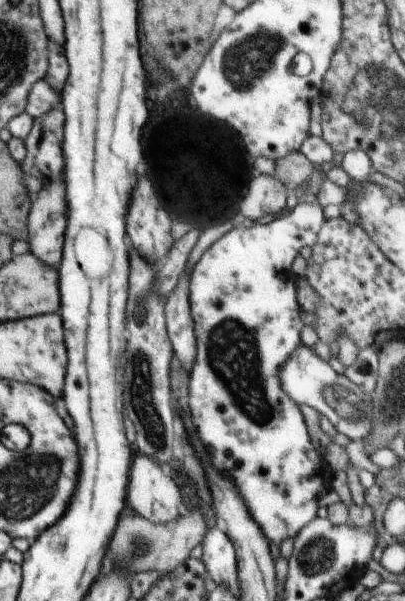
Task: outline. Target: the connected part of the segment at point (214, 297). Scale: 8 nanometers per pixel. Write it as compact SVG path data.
M313 198L302 200L294 207L284 218L276 218L276 220L268 224L263 225L259 222L241 224L240 222L240 226L236 226L230 232L224 234L202 254L202 258L194 266L194 270L190 274L189 300L197 343L197 354L187 380L188 408L190 408L192 424L196 426L196 432L198 432L198 438L202 442L202 446L206 446L206 452L211 455L212 464L216 467L218 466L223 474L230 476L230 480L234 480L234 486L238 488L238 494L242 496L250 516L262 528L262 532L268 538L268 542L278 545L282 544L286 538L294 538L302 528L310 524L314 518L317 518L318 500L325 487L322 479L323 458L314 450L314 444L312 444L312 438L310 438L308 433L299 405L295 404L294 400L282 389L280 381L280 368L286 364L286 360L294 354L294 350L301 344L300 334L304 327L300 316L302 309L297 300L296 284L292 280L295 277L291 270L292 263L296 255L300 253L301 248L312 247L316 243L318 234L326 220L323 214L323 207Z

